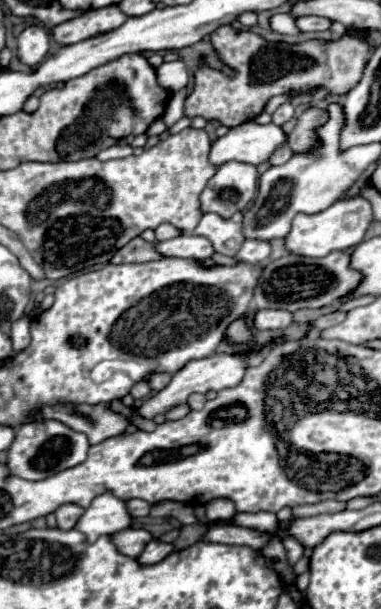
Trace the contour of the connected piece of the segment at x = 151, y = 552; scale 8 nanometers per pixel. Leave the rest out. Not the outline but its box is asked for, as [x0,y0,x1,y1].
[138,539,174,565]

